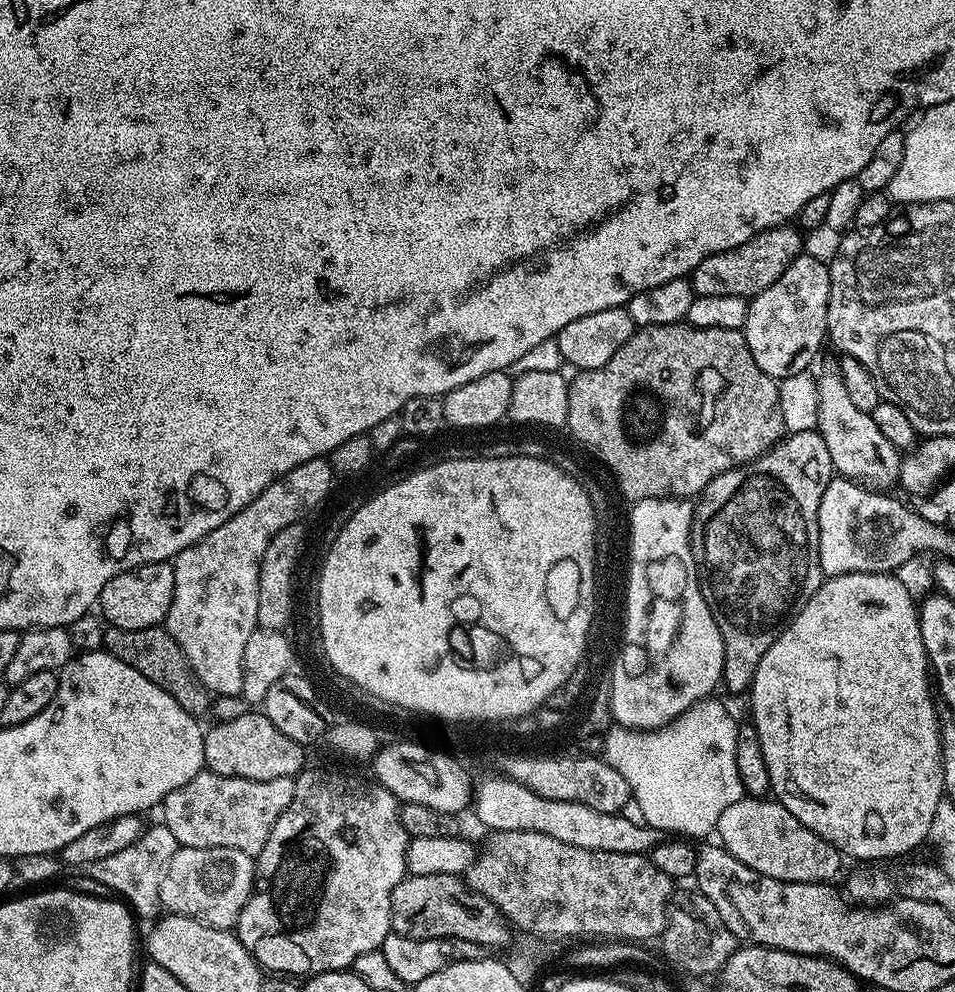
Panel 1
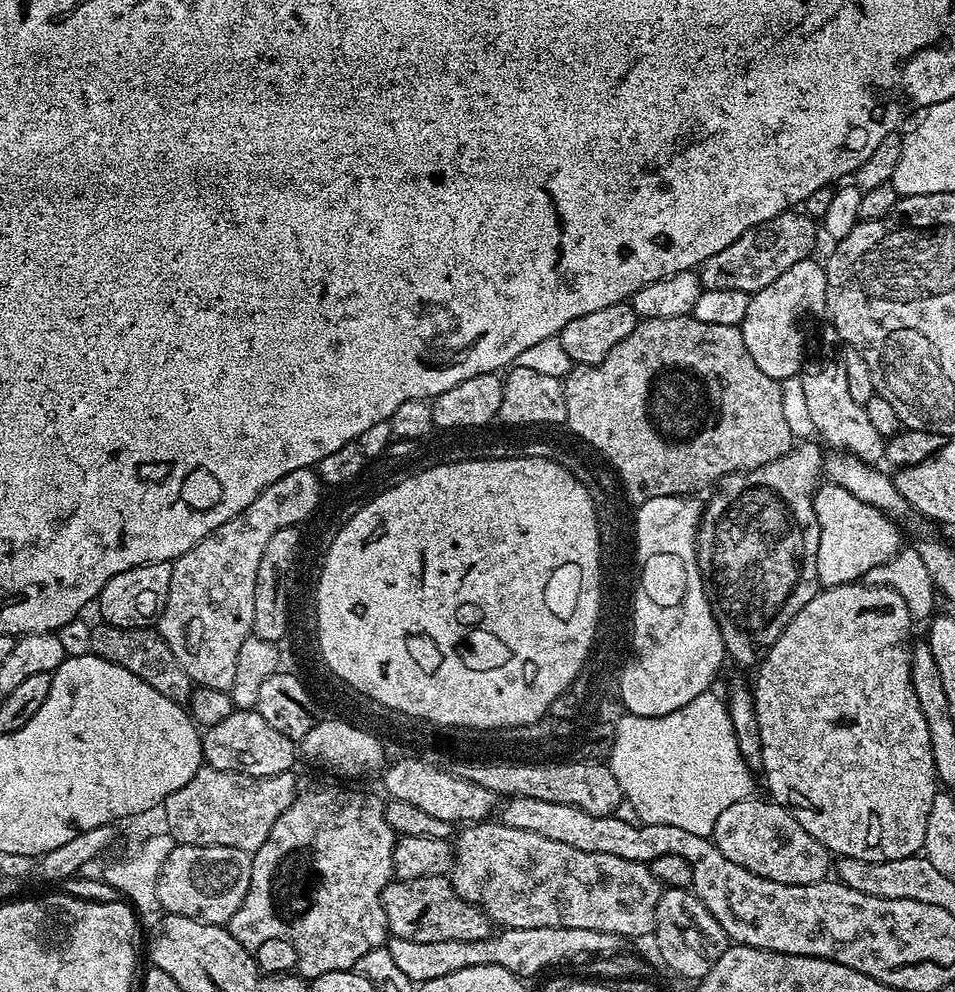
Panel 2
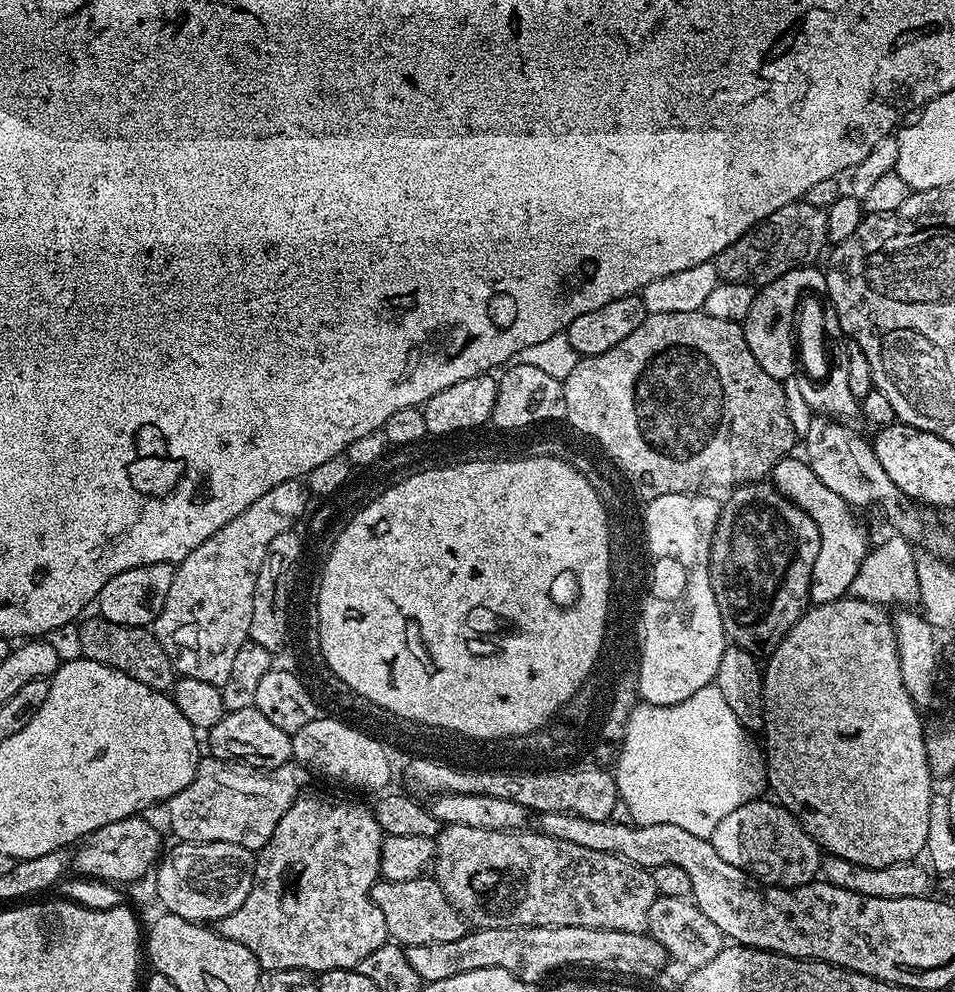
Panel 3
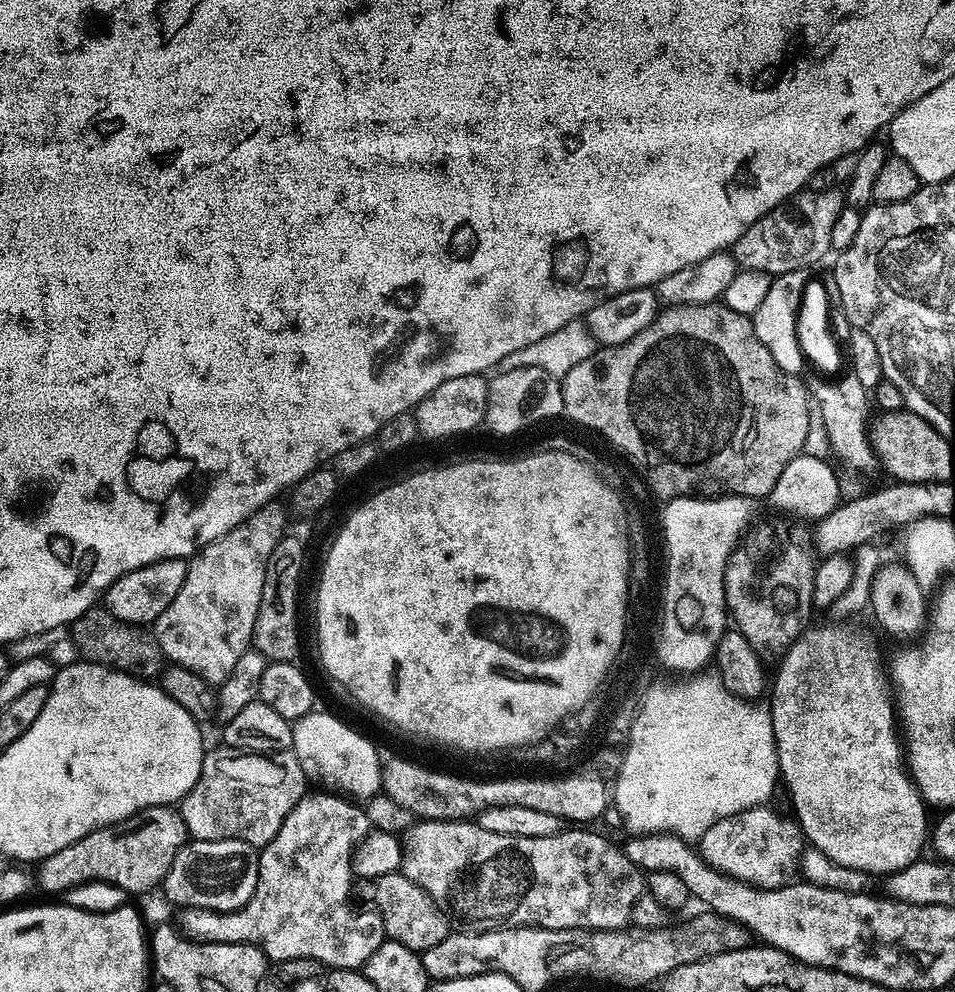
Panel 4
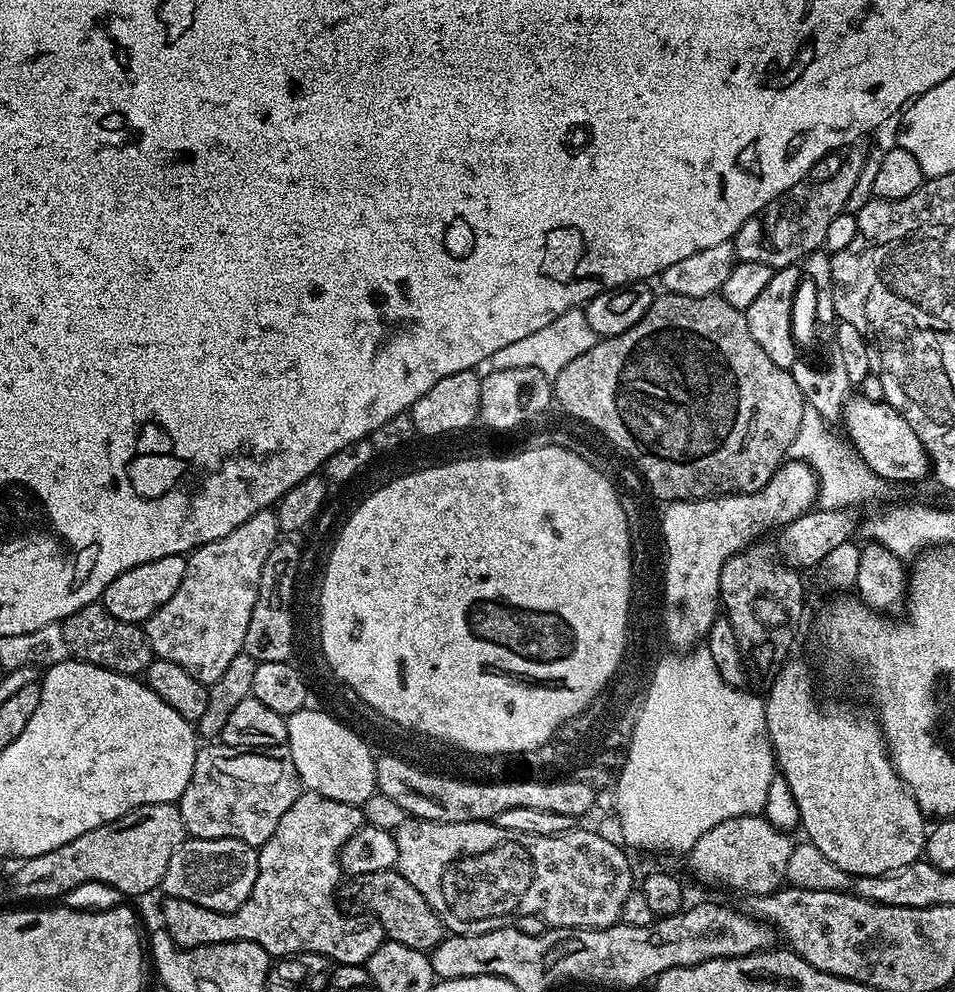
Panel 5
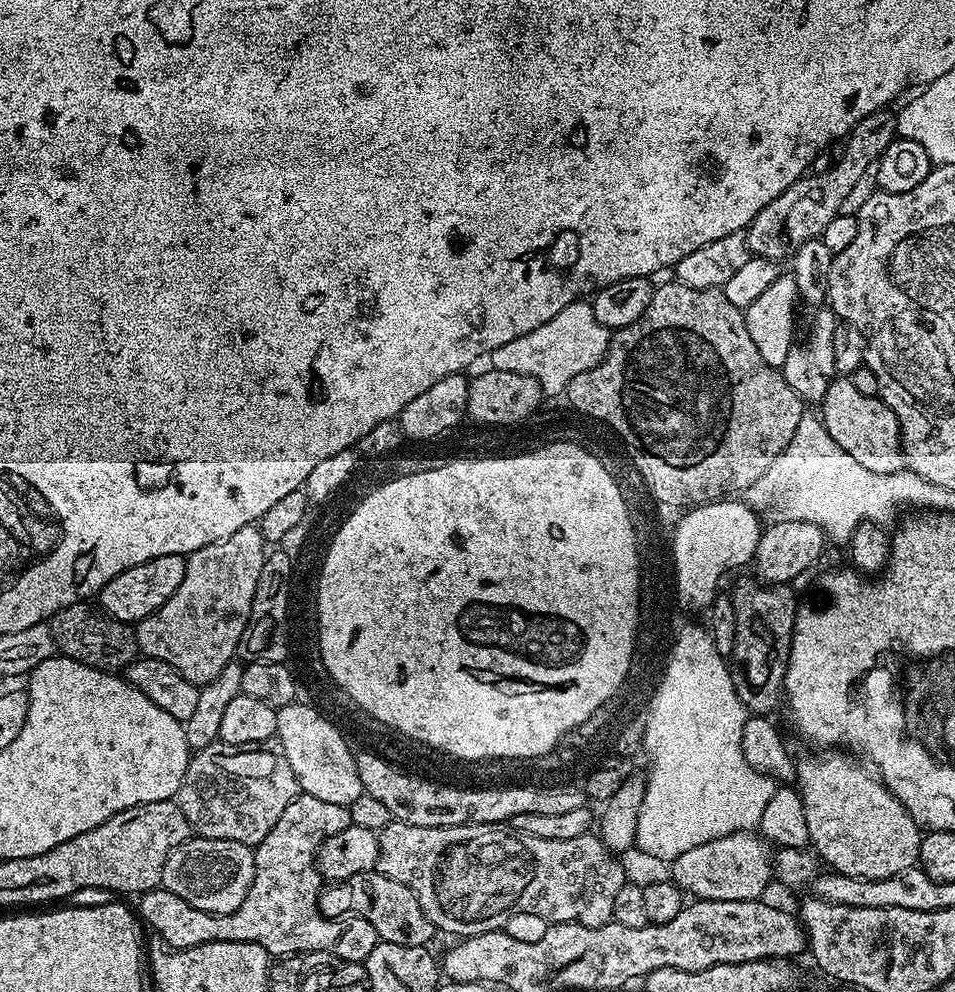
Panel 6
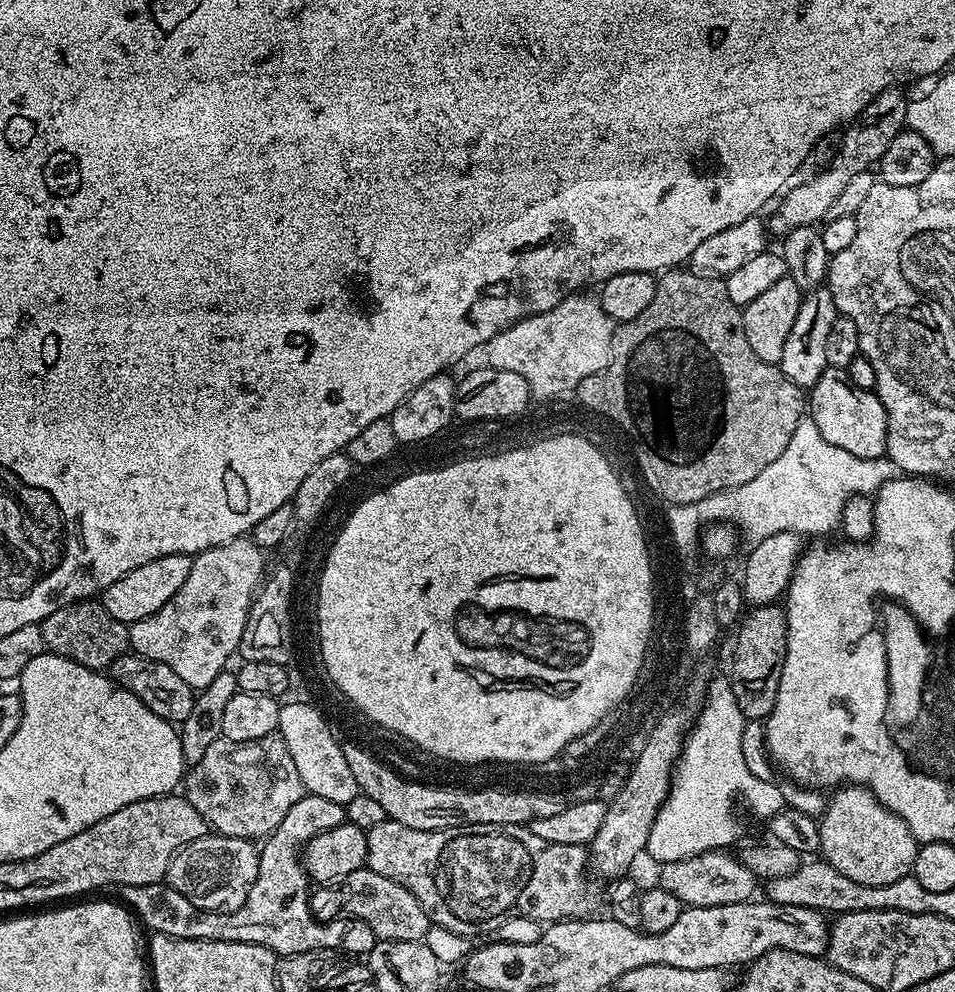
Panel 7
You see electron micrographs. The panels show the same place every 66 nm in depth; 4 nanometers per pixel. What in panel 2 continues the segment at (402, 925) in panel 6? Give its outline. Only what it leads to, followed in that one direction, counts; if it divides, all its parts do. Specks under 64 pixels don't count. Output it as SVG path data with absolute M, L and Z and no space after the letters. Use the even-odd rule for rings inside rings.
M448 876L413 880L393 878L388 881L380 897L389 933L406 942L450 942L450 938L481 940L494 932L488 915L477 904L466 902L466 898L458 895Z

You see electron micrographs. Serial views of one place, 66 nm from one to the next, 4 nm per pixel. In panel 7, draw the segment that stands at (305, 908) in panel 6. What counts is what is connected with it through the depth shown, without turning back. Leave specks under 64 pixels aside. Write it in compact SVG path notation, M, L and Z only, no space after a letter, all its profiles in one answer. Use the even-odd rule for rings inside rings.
M305 794L290 808L286 818L282 818L282 822L263 841L264 848L262 844L259 849L258 878L254 878L254 886L250 886L250 894L246 898L246 902L242 902L242 906L238 906L238 910L233 912L207 912L202 910L198 906L194 906L194 902L190 902L190 898L182 898L182 894L178 894L178 890L174 890L166 882L124 888L122 892L124 894L123 903L135 913L143 927L145 924L146 927L153 928L151 930L153 933L172 936L176 940L221 940L222 942L238 942L239 944L257 944L275 952L277 957L298 954L315 948L334 948L345 954L353 952L356 955L353 957L356 958L367 957L373 946L376 945L377 938L374 930L370 930L370 926L366 926L366 922L355 918L337 918L327 922L317 920L312 914L310 881L302 863L301 852L304 845L312 837L331 828L336 828L345 823L345 820L345 805Z

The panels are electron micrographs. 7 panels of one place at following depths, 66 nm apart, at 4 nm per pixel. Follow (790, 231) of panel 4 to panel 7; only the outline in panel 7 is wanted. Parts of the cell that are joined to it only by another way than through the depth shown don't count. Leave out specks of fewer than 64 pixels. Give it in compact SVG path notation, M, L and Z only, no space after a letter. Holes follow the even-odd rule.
M893 86L882 90L882 94L875 96L857 114L856 119L843 129L841 149L828 168L812 174L816 176L810 177L805 184L800 184L797 188L789 187L783 193L784 201L777 206L776 213L766 220L767 231L773 237L783 238L791 228L819 225L827 217L831 204L838 199L838 194L842 194L842 189L857 174L879 165L882 154L886 154L886 146L890 146L890 142L894 142L896 135L906 128L910 100L909 97L904 97L898 88Z

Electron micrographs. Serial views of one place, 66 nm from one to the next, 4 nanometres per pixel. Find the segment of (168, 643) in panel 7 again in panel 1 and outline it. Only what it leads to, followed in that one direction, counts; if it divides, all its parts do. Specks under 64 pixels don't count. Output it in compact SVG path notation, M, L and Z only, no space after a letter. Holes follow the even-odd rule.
M319 456L310 462L302 462L302 466L294 466L294 470L282 474L270 486L266 486L266 490L262 490L254 502L235 512L229 520L222 522L222 526L210 530L210 534L203 536L191 548L182 550L171 561L174 570L174 598L170 602L166 627L174 642L178 642L182 654L186 654L196 679L213 697L240 695L242 654L246 654L246 641L257 629L258 574L262 554L266 554L266 546L270 546L270 538L274 538L278 530L286 530L286 526L295 524L296 516L303 515L328 491L330 463L325 457Z

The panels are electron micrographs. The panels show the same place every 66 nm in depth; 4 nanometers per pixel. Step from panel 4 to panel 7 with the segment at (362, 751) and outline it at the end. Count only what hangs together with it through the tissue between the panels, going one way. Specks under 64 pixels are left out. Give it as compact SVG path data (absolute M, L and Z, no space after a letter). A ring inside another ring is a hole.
M294 701L283 703L279 710L278 732L290 750L307 793L345 806L360 794L360 780L350 764L351 759L344 754L327 717L315 705Z

